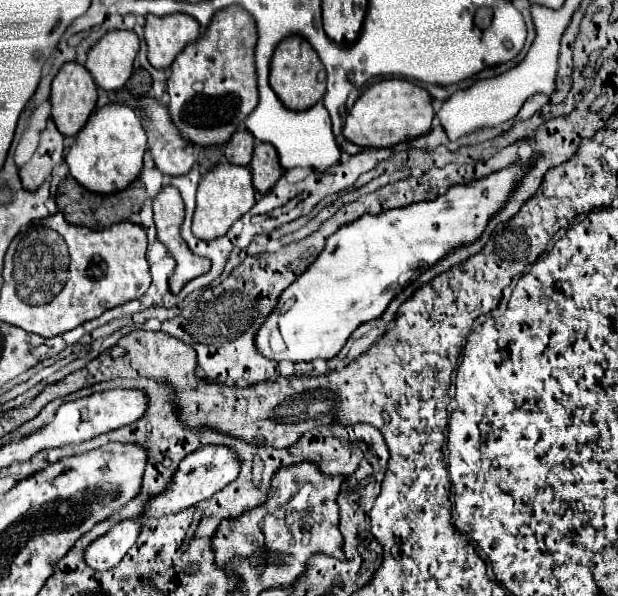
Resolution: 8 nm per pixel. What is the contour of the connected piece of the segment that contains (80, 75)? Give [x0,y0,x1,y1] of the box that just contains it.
[51,62,97,136]

